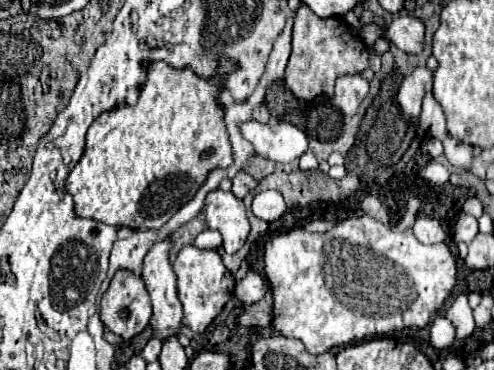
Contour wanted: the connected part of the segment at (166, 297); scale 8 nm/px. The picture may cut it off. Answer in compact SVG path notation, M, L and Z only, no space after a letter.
M170 240L158 242L144 258L142 278L152 298L154 328L160 340L178 336L182 328L182 304L176 292L176 274L168 260Z

